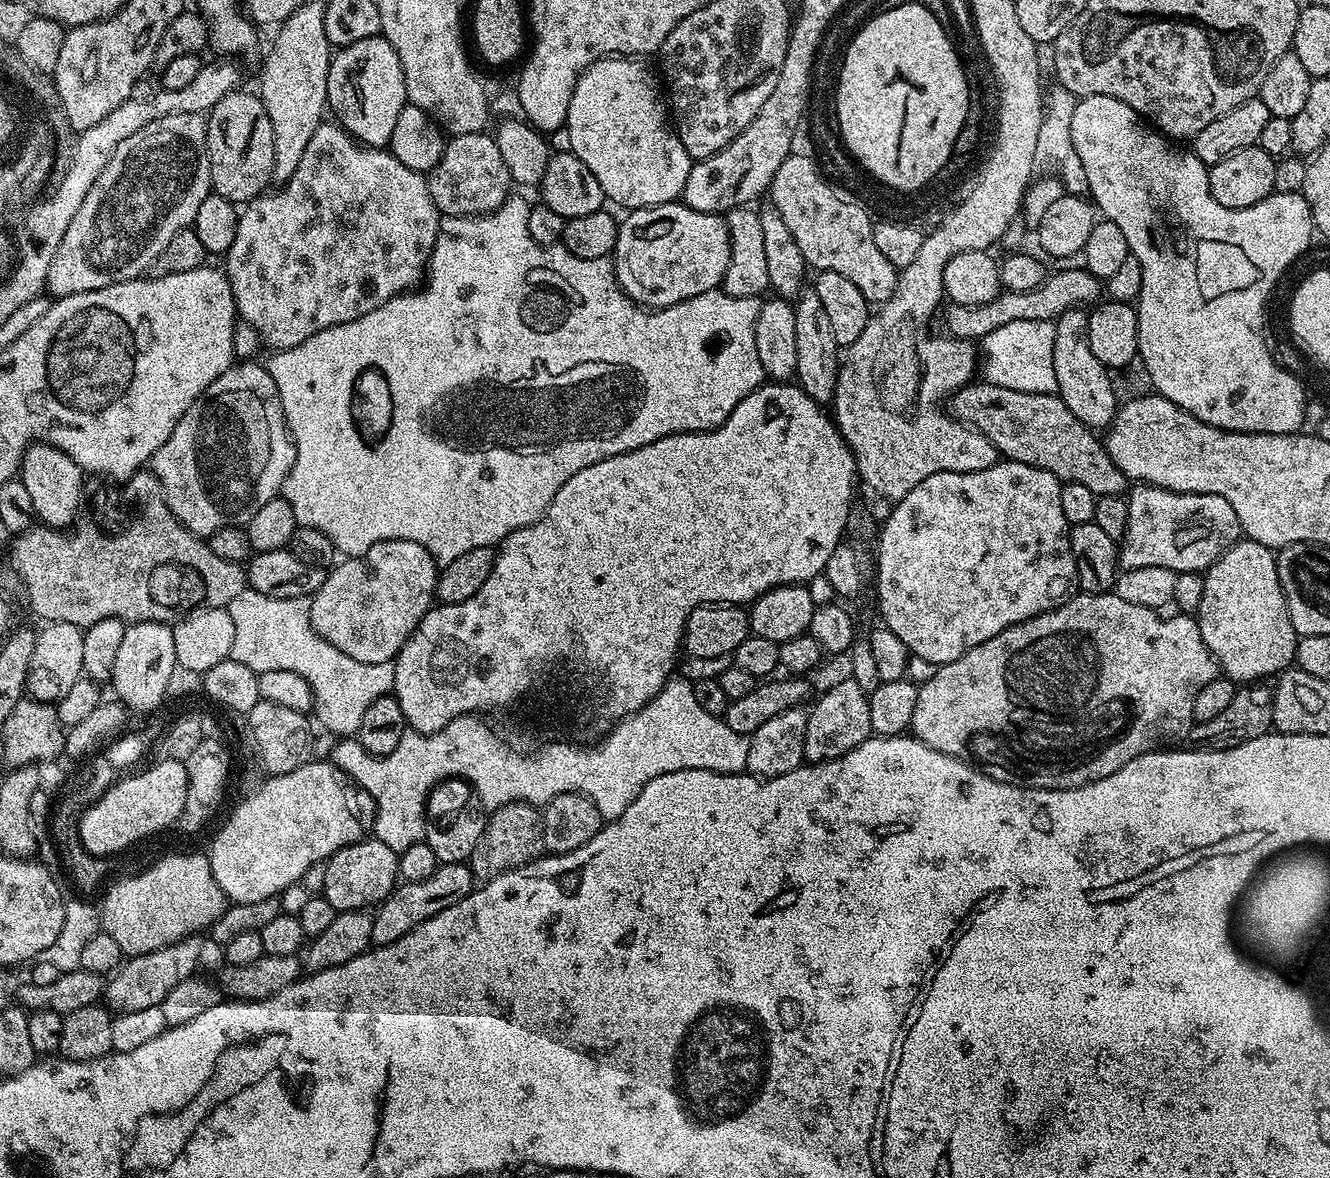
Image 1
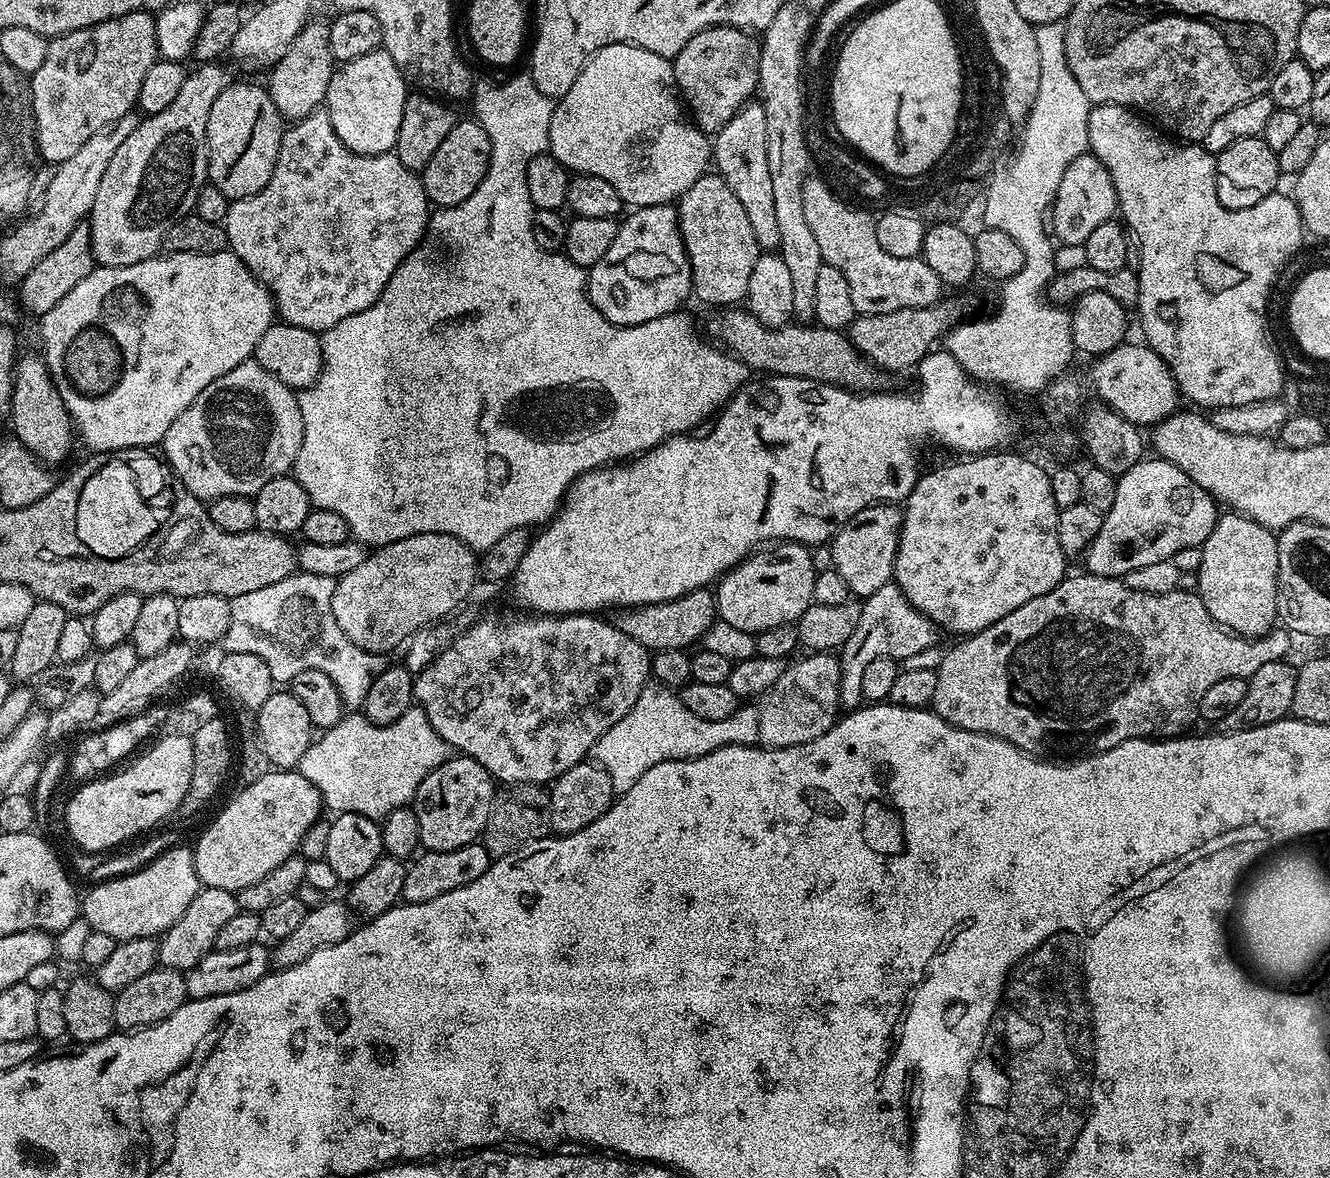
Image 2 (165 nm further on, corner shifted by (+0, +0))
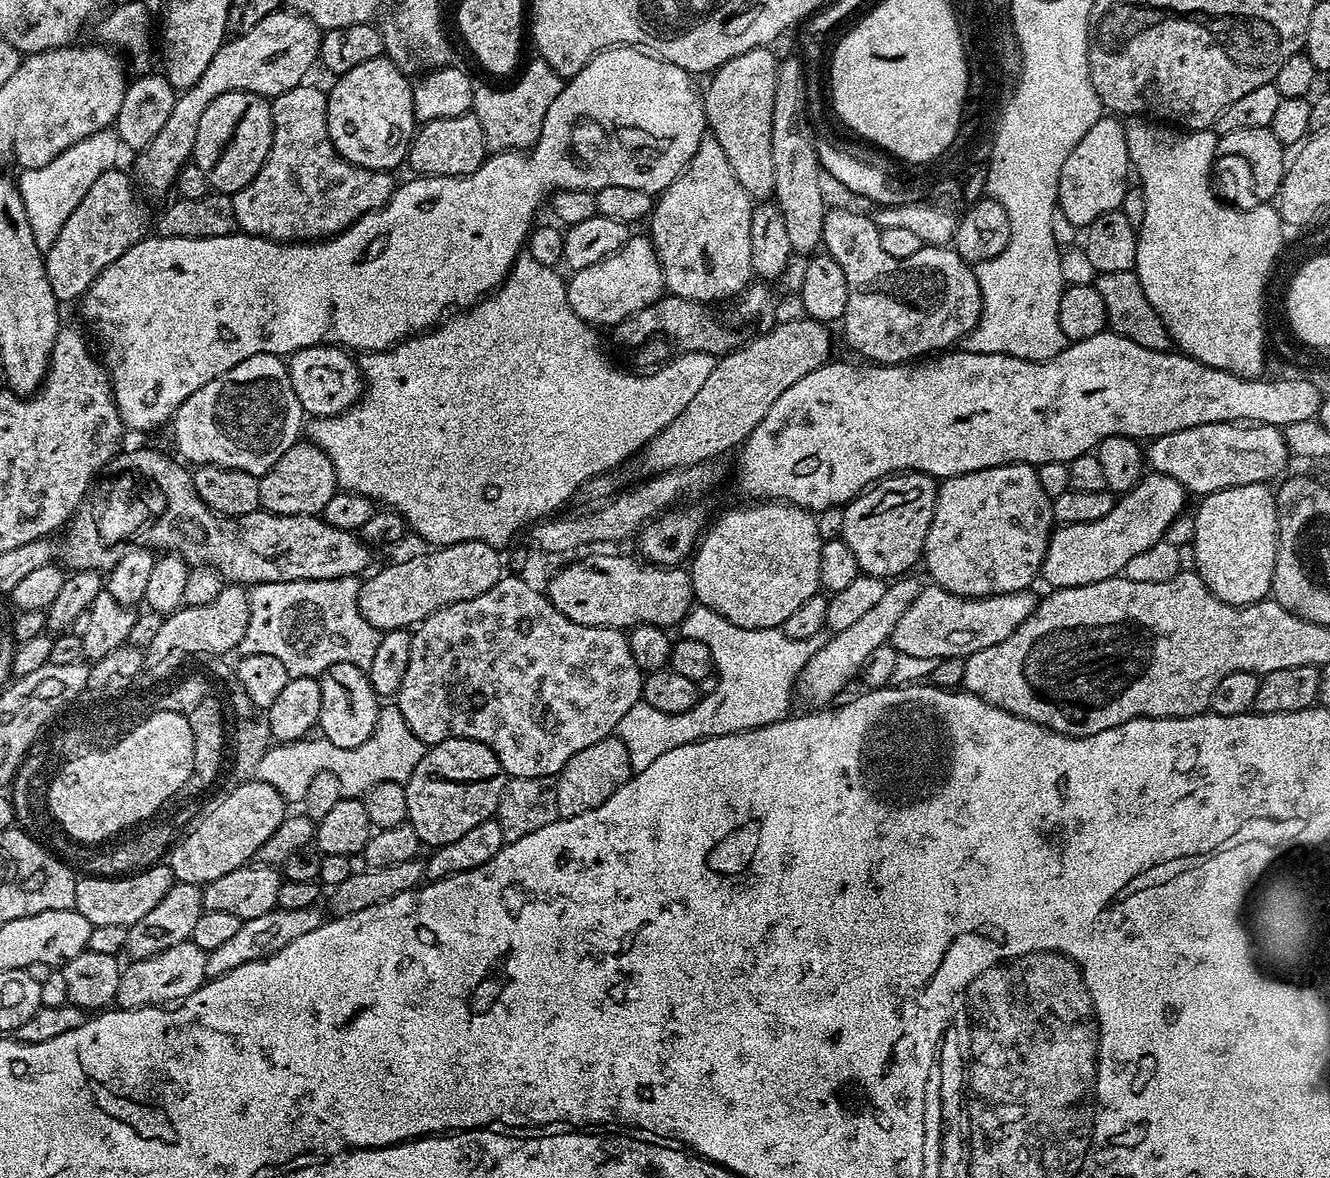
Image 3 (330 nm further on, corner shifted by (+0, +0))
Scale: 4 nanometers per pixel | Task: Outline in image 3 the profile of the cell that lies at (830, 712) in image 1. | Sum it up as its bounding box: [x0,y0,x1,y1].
[890,583,1038,661]

